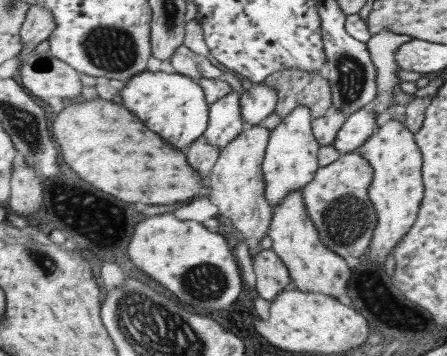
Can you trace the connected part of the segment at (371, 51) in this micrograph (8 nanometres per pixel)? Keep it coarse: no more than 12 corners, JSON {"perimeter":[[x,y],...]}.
{"perimeter":[[388,29],[366,41],[376,68],[376,96],[368,108],[376,119],[392,103],[400,81],[394,52],[409,35]]}

